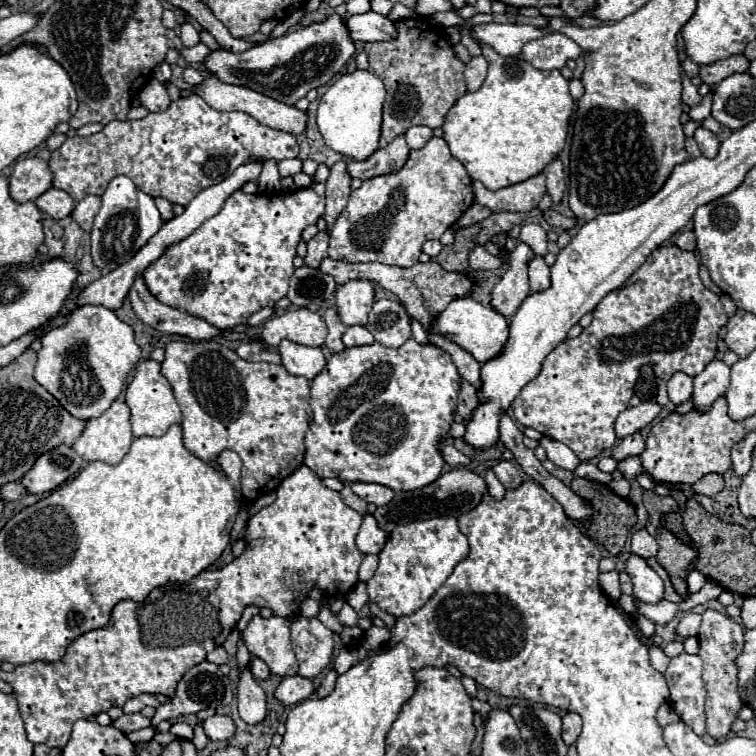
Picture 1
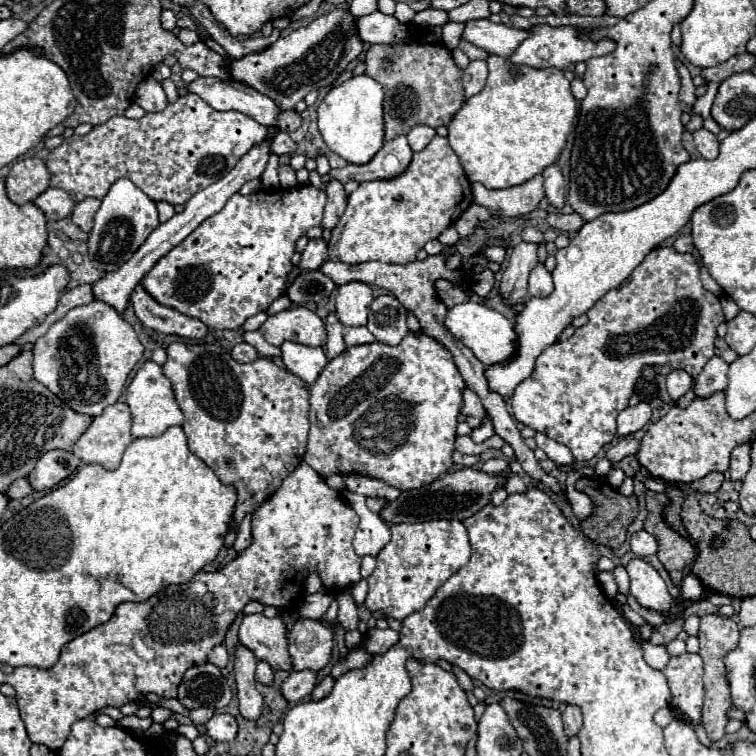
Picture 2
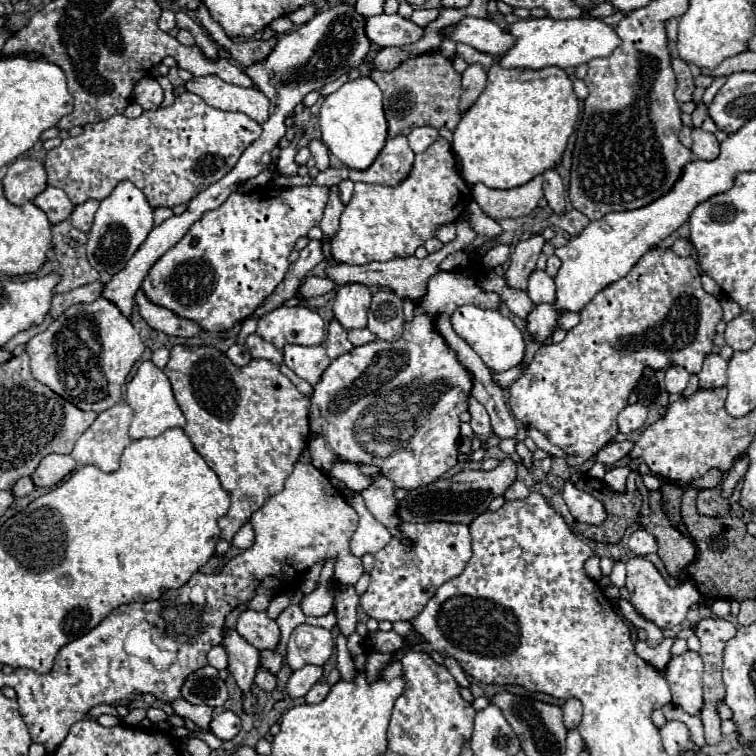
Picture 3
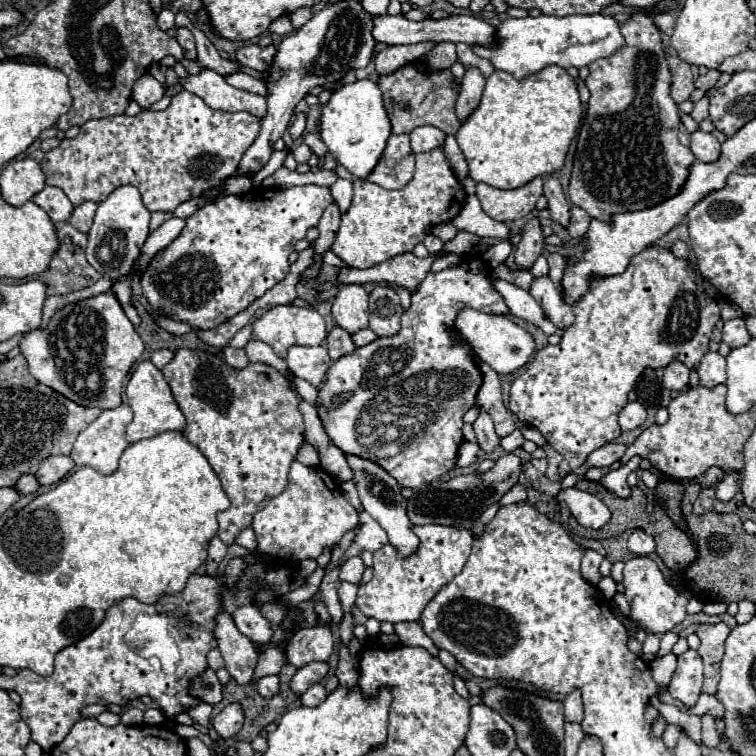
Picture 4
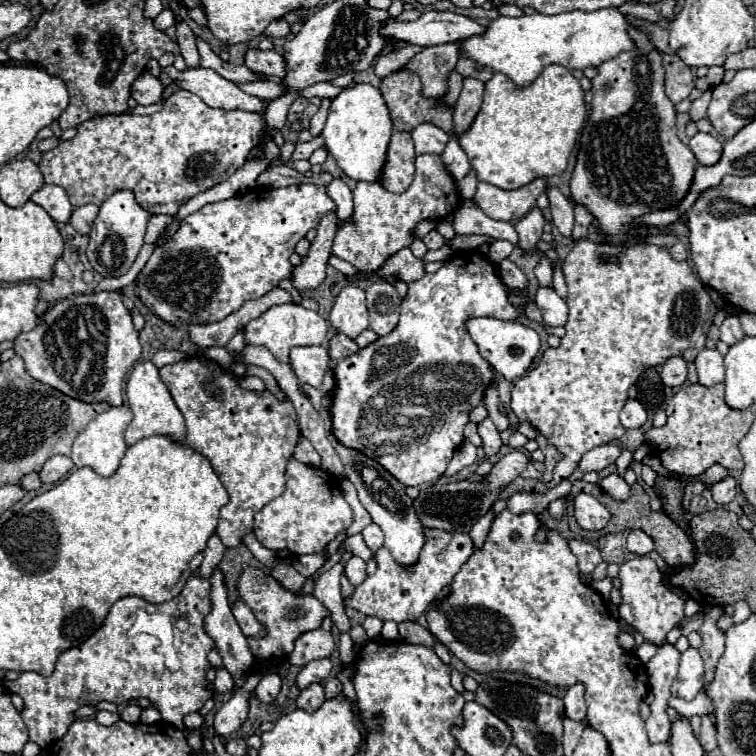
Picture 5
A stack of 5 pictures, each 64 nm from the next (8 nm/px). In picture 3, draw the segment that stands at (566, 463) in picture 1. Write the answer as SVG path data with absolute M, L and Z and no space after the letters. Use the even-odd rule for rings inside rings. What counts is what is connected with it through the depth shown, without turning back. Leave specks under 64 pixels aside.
M528 428L528 438L532 438L534 440L534 444L540 448L540 450L544 450L544 452L548 452L548 454L552 454L552 456L566 456L558 446L554 446L542 432L538 432L536 428Z

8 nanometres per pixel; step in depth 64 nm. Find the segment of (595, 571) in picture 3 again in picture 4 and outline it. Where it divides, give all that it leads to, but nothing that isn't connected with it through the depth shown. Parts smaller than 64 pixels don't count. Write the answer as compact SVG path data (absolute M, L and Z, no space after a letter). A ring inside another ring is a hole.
M584 550L584 556L582 556L582 564L580 564L580 568L582 568L582 576L590 582L590 584L598 584L598 580L600 580L600 574L598 574L598 566L600 566L600 562L602 562L602 558L604 556L600 556L596 550Z

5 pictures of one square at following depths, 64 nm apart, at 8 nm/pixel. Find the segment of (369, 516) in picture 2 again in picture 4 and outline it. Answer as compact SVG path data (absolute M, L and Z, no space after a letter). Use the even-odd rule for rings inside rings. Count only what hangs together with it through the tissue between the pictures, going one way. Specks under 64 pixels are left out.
M360 512L360 532L356 534L352 546L344 552L342 556L342 562L346 562L348 558L352 556L358 556L362 550L370 550L370 552L376 552L380 550L382 546L388 544L388 536L386 532L380 528L380 524L368 514L368 512Z

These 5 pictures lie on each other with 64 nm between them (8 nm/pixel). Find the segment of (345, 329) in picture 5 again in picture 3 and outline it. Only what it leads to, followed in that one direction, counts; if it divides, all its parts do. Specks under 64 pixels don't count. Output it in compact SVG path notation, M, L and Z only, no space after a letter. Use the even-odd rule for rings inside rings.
M364 284L340 286L334 300L334 318L346 328L366 328L366 314L370 306L370 292Z

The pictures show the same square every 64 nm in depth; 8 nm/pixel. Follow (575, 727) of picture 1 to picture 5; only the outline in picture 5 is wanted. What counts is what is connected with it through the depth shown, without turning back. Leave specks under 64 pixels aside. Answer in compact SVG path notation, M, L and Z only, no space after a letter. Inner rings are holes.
M574 684L568 688L564 696L564 708L566 716L572 720L584 720L586 718L586 702L584 702L584 684Z

